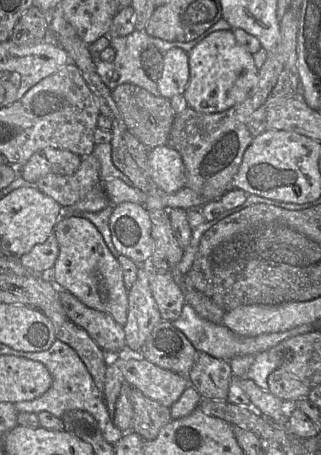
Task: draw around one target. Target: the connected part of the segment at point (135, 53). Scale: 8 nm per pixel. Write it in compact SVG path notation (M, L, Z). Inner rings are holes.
M221 18L205 32L203 32L197 38L189 42L169 42L159 38L151 37L145 31L136 29L127 36L109 37L110 46L113 47L113 49L115 50L115 58L113 62L101 61L101 64L99 65L99 73L101 74L103 82L105 84L108 84L108 82L110 83L117 82L115 86L118 86L124 83L131 83L147 90L153 95L159 95L157 83L151 80L146 75L142 65L141 54L145 49L147 49L150 46L154 46L162 54L165 54L168 50L172 49L173 47L177 47L183 49L188 53L193 47L195 47L202 39L204 39L209 34L215 31L231 29L232 28L228 24L228 22Z

